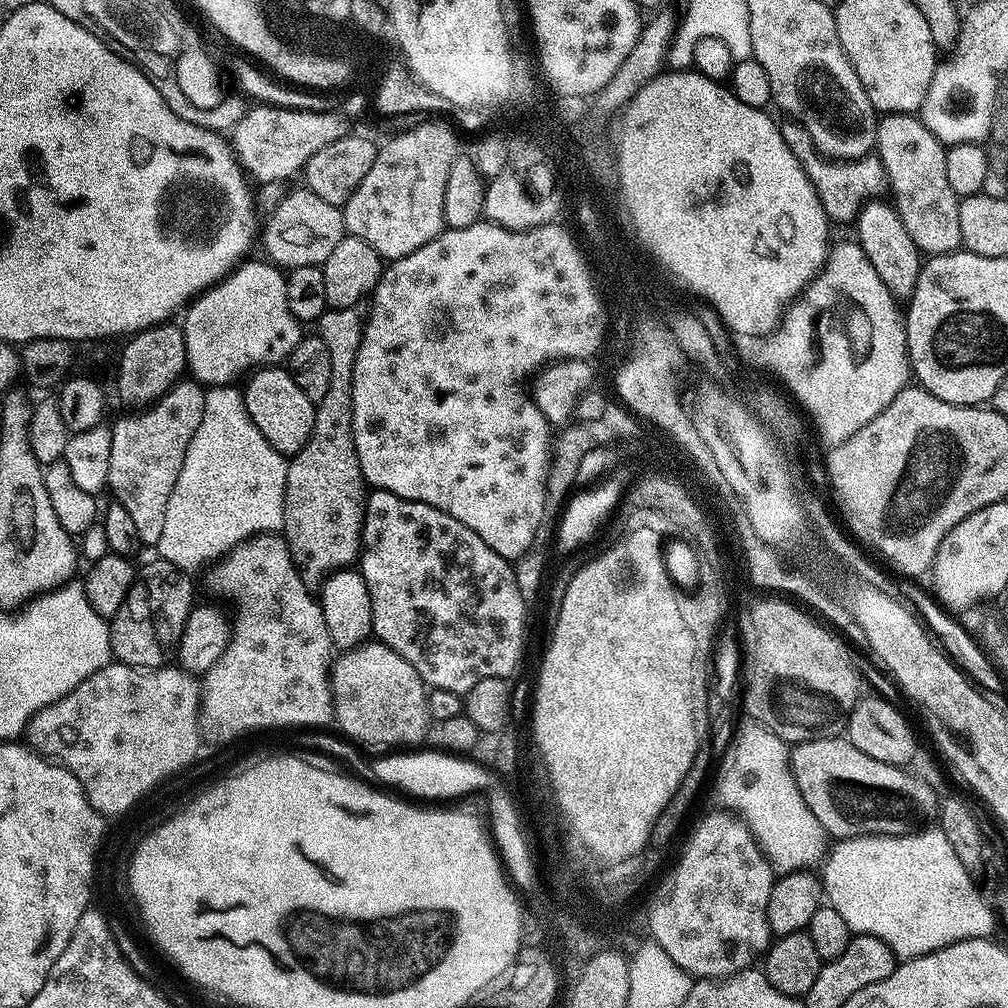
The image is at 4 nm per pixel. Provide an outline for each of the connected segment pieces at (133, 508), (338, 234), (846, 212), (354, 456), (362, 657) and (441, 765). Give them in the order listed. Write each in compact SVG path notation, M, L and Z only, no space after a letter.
M181 378L167 394L161 396L151 406L133 411L136 412L133 416L124 416L116 425L111 425L108 488L116 495L113 496L115 503L126 506L126 514L130 514L130 518L134 521L141 545L155 546L158 538L162 538L162 525L166 522L166 502L170 502L174 482L178 482L182 462L186 462L190 438L194 438L194 430L198 430L198 425L202 422L204 393L205 389L197 381Z
M305 186L288 192L276 204L276 209L264 224L264 252L271 263L284 270L291 270L307 264L323 265L330 258L334 246L342 242L344 213L339 207L324 202Z
M784 118L779 121L779 126L786 146L790 146L802 170L806 170L806 178L810 178L829 221L855 221L856 215L860 212L860 206L871 198L879 197L883 193L880 191L885 191L886 177L879 156L869 154L856 159L829 158L821 152L814 138L810 138L810 130L806 130L804 124L799 124L797 120L791 118Z
M359 307L329 308L320 315L318 335L326 342L326 351L330 354L330 390L326 398L315 401L314 430L307 446L288 460L286 490L284 491L284 527L282 535L292 555L294 566L307 585L312 580L319 581L329 574L347 569L357 563L361 550L360 535L364 533L364 502L366 499L366 481L356 447L352 441L352 387L354 386L354 358L358 358L358 346L362 346L365 317Z
M365 642L356 648L341 651L330 664L330 689L332 691L332 715L340 723L339 731L349 741L360 744L385 744L385 749L396 750L399 744L420 746L425 743L430 723L428 693L424 680L393 648L379 642Z
M410 750L408 754L392 752L384 754L372 766L377 783L385 787L400 788L405 795L415 799L451 801L452 796L462 796L466 791L490 790L498 781L499 775L491 768L483 766L466 756L439 750Z

